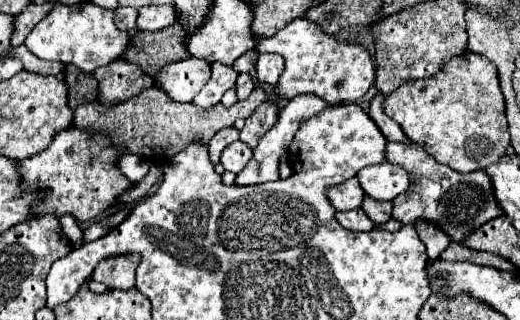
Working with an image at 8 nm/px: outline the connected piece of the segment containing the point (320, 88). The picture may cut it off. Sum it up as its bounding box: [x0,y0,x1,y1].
[255,19,375,105]

